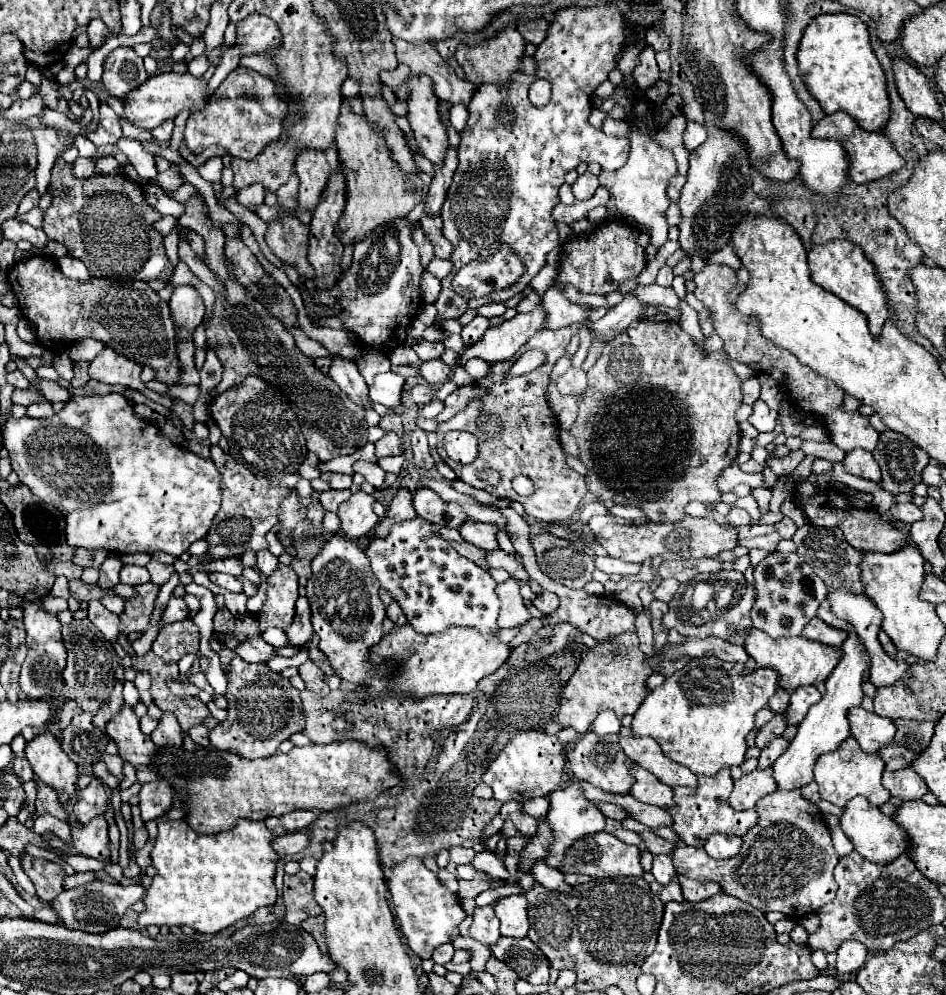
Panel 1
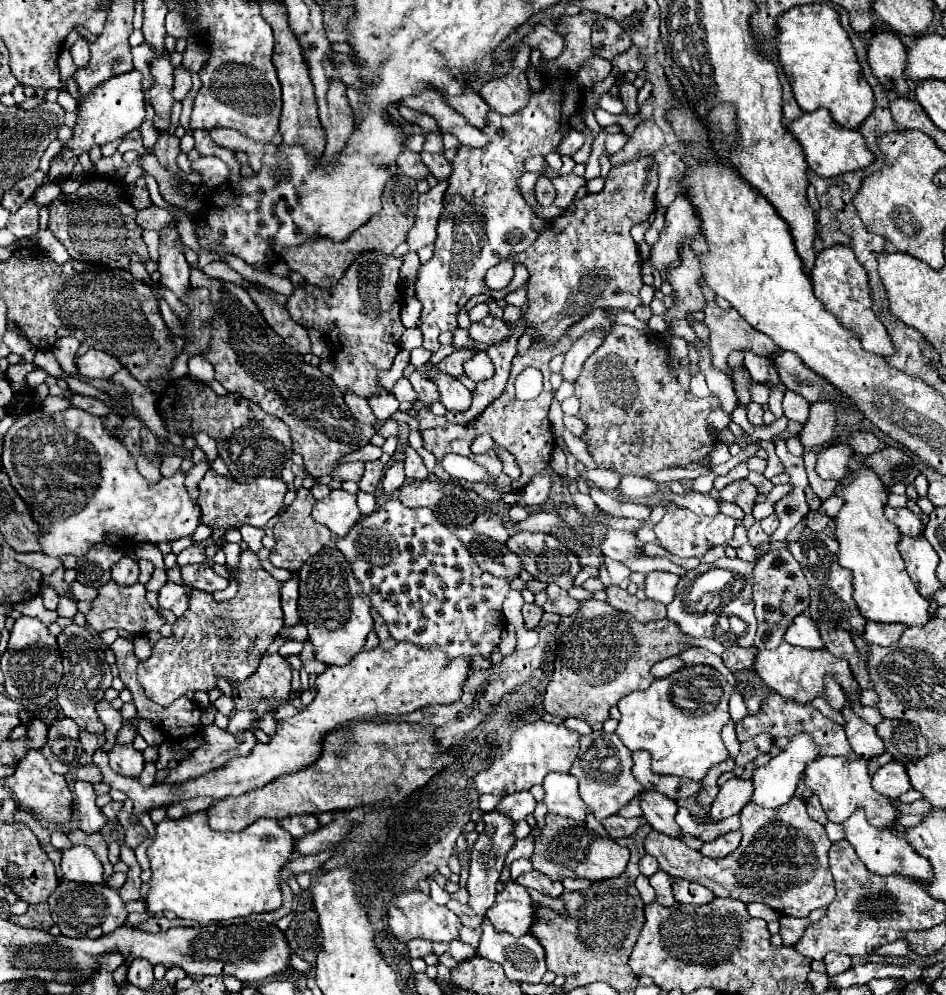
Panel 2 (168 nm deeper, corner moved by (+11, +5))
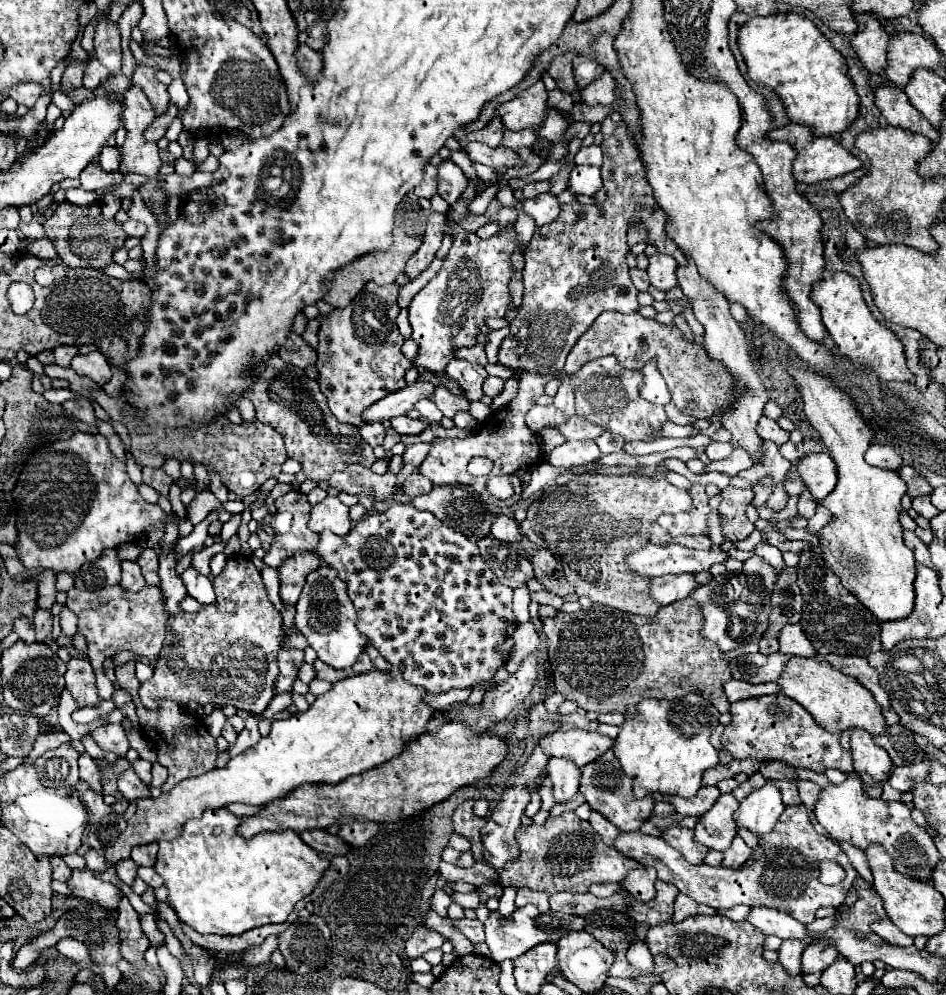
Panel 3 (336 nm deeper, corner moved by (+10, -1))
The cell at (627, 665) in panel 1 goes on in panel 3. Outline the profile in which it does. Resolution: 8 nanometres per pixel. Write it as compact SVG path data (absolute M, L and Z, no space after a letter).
M691 598L673 602L673 606L663 606L653 618L633 616L601 604L593 604L591 608L573 614L559 610L557 616L543 618L541 622L547 636L549 662L555 676L555 692L563 694L567 700L577 702L577 706L585 712L625 714L629 706L635 706L643 698L673 700L691 690L703 692L717 706L719 712L729 712L729 702L721 686L731 678L729 664L723 660L721 650L699 634L703 616L697 602L693 602Z

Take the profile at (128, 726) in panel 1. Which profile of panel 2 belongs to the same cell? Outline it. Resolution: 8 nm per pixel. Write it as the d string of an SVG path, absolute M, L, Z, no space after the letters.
M116 744L110 752L110 768L116 770L116 774L120 776L128 776L128 778L138 778L142 768L144 768L144 758L142 758L142 752L136 752L132 748L132 744L128 746L122 746L122 744Z

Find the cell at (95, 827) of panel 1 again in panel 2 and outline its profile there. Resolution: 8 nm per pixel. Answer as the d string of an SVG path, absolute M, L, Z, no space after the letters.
M74 846L62 850L62 874L72 882L86 884L102 884L102 866L100 860L86 846Z

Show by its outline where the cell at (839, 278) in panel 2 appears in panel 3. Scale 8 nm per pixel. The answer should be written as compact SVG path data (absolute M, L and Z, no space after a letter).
M847 272L827 274L825 278L821 278L819 282L813 284L813 300L817 302L817 306L821 310L821 318L823 318L827 332L831 334L837 350L843 356L851 358L857 364L869 364L883 382L891 382L891 380L913 382L913 376L905 364L903 344L897 340L897 336L889 328L881 326L871 316L871 312L863 300L859 280L855 276L851 276Z

